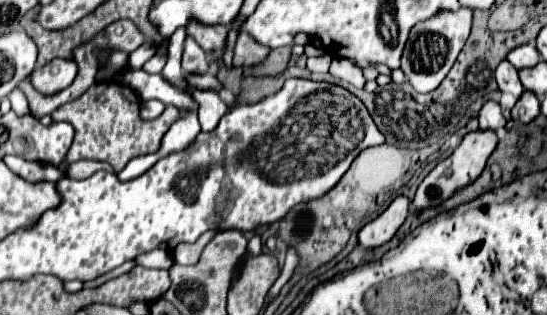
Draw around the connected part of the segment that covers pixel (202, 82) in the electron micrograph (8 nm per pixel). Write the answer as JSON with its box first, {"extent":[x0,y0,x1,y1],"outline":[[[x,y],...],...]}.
{"extent":[186,74,223,92],"outline":[[[190,74],[186,76],[188,86],[195,89],[206,90],[213,89],[216,92],[220,92],[223,88],[222,84],[214,76],[208,74],[198,75]]]}

